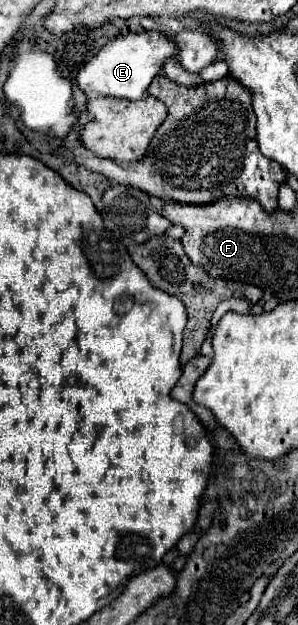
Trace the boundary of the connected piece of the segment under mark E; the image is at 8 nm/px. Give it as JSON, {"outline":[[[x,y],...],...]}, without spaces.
{"outline":[[[140,32],[126,34],[110,40],[102,50],[80,68],[76,82],[86,96],[110,96],[140,100],[146,96],[146,90],[152,78],[162,70],[162,62],[176,56],[176,46],[170,42],[170,36],[164,32]]]}

